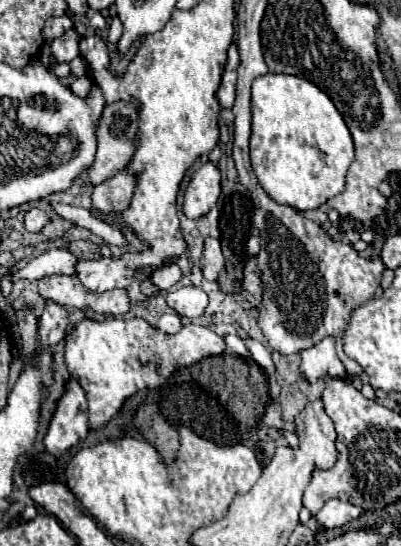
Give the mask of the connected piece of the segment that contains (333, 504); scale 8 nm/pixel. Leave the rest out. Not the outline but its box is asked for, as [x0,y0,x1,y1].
[315,499,363,529]

